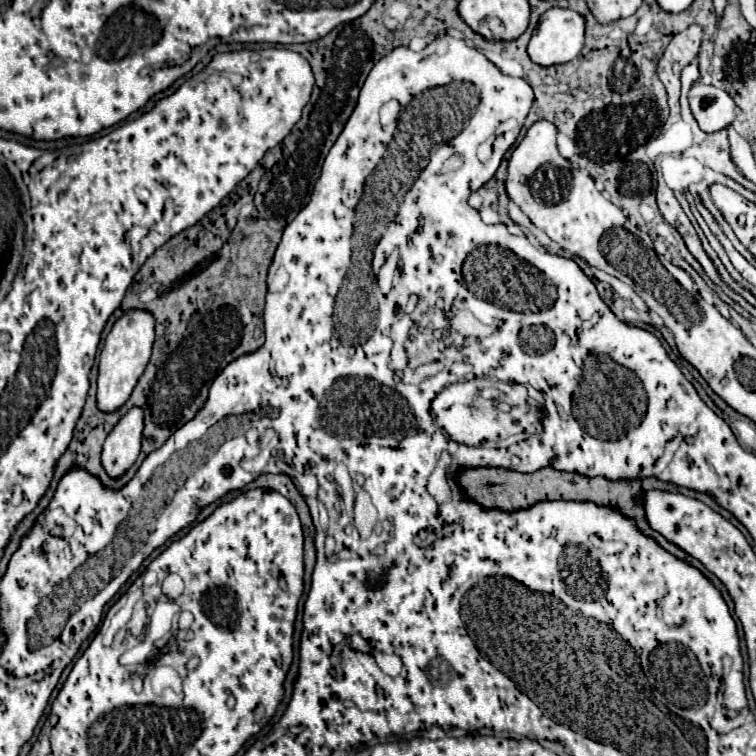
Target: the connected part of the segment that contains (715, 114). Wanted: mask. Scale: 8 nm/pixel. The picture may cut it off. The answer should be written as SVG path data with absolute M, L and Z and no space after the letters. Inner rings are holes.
M696 80L688 92L688 98L692 114L704 132L718 132L722 128L728 128L734 120L734 100L728 92L712 84Z

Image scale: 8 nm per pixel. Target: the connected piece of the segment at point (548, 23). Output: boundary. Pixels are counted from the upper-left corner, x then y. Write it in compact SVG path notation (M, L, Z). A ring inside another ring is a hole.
M550 8L540 16L540 24L528 44L532 62L542 66L564 64L584 48L586 20L570 8Z

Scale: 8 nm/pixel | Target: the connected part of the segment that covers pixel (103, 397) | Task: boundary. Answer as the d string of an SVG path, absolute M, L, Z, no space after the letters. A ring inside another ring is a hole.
M130 310L122 318L116 320L112 326L104 348L100 352L100 364L98 364L98 410L102 412L116 412L122 408L132 390L136 388L140 376L146 370L146 364L150 360L150 350L154 342L154 318L150 312L142 310Z

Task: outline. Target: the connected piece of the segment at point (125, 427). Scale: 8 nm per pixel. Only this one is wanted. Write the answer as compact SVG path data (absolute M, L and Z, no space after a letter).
M132 408L110 432L102 450L102 466L110 478L120 478L136 462L140 454L140 438L144 428L144 414Z

